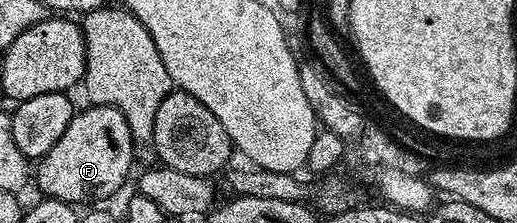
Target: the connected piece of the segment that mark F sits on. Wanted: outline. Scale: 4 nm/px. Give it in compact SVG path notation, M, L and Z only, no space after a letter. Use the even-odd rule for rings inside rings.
M111 105L86 107L82 112L81 109L74 111L67 130L63 130L63 138L36 161L35 184L37 180L42 197L74 206L89 206L115 195L129 176L135 141L127 118Z

